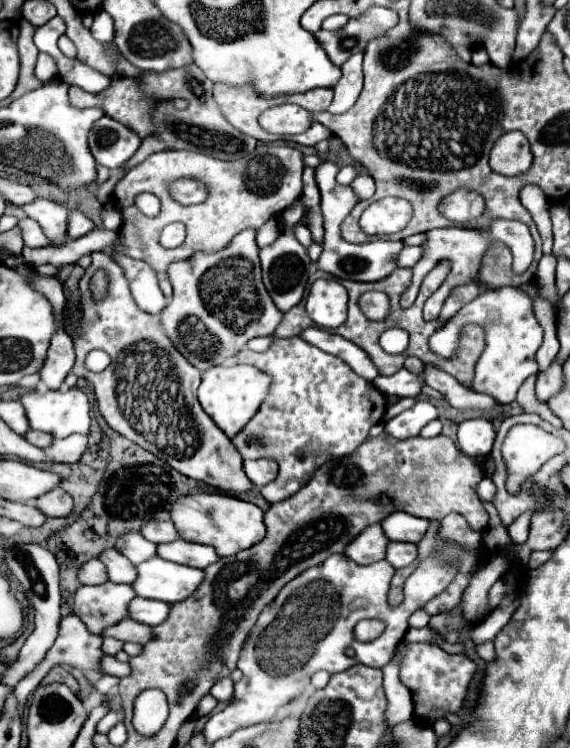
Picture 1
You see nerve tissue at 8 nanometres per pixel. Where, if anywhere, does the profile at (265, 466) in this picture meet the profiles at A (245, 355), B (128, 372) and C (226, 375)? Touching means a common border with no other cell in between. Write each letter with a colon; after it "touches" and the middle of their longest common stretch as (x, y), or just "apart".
A: touches (277, 470)
B: touches (250, 480)
C: apart

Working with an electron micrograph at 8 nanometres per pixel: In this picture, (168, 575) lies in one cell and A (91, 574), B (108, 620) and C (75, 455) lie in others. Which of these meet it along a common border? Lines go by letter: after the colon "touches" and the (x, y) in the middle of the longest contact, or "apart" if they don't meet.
A: apart
B: touches (134, 590)
C: apart

